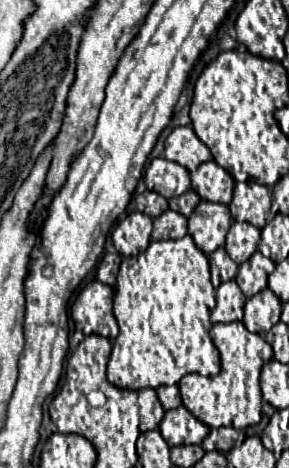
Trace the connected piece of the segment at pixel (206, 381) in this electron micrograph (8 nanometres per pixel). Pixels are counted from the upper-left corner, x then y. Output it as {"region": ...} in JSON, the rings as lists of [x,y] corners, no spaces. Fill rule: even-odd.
{"region":[[[242,321],[216,323],[210,329],[210,337],[220,351],[222,371],[213,377],[196,373],[184,375],[178,383],[184,407],[208,427],[244,429],[256,425],[262,413],[260,369],[272,359],[272,347],[258,333],[250,333]]]}

